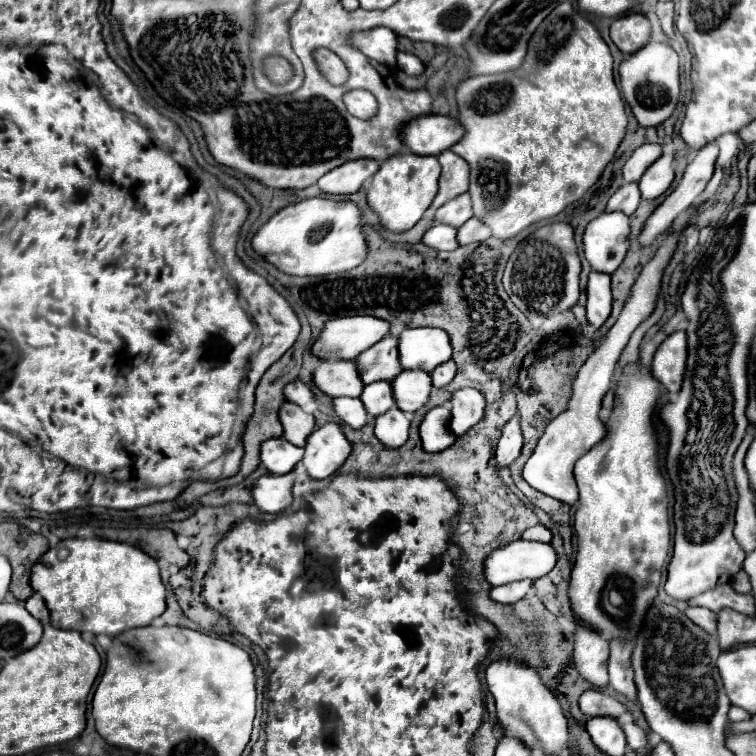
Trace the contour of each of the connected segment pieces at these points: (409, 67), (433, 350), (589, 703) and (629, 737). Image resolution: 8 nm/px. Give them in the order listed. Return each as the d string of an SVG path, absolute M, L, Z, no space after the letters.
M400 52L398 54L398 68L402 72L406 72L408 76L422 76L426 66L422 64L422 60L414 54L406 54L406 52Z
M410 328L400 334L400 364L406 370L424 370L432 372L436 366L444 364L444 360L452 358L452 344L444 330L440 328Z
M588 690L580 696L580 710L586 718L594 716L608 716L608 718L618 718L620 714L626 712L626 708L612 696L606 696L600 690Z
M628 722L622 726L624 734L626 734L626 742L630 750L642 750L646 746L646 734L642 728L638 728L634 722Z

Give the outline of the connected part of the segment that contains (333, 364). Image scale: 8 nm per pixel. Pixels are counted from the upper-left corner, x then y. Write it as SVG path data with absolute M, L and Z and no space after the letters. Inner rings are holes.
M320 360L314 372L314 384L332 398L338 396L360 396L364 382L354 360Z

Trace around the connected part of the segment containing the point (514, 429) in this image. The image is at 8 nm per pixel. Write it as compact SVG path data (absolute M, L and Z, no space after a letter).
M514 414L502 428L502 436L496 448L496 464L500 468L510 466L522 454L522 446L524 446L524 436L520 428L520 414Z

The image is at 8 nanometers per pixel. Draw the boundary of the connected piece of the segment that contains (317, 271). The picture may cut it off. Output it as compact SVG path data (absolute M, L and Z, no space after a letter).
M308 198L282 208L262 226L252 246L278 270L292 276L340 274L360 266L368 258L368 242L360 224L362 212L350 200Z

